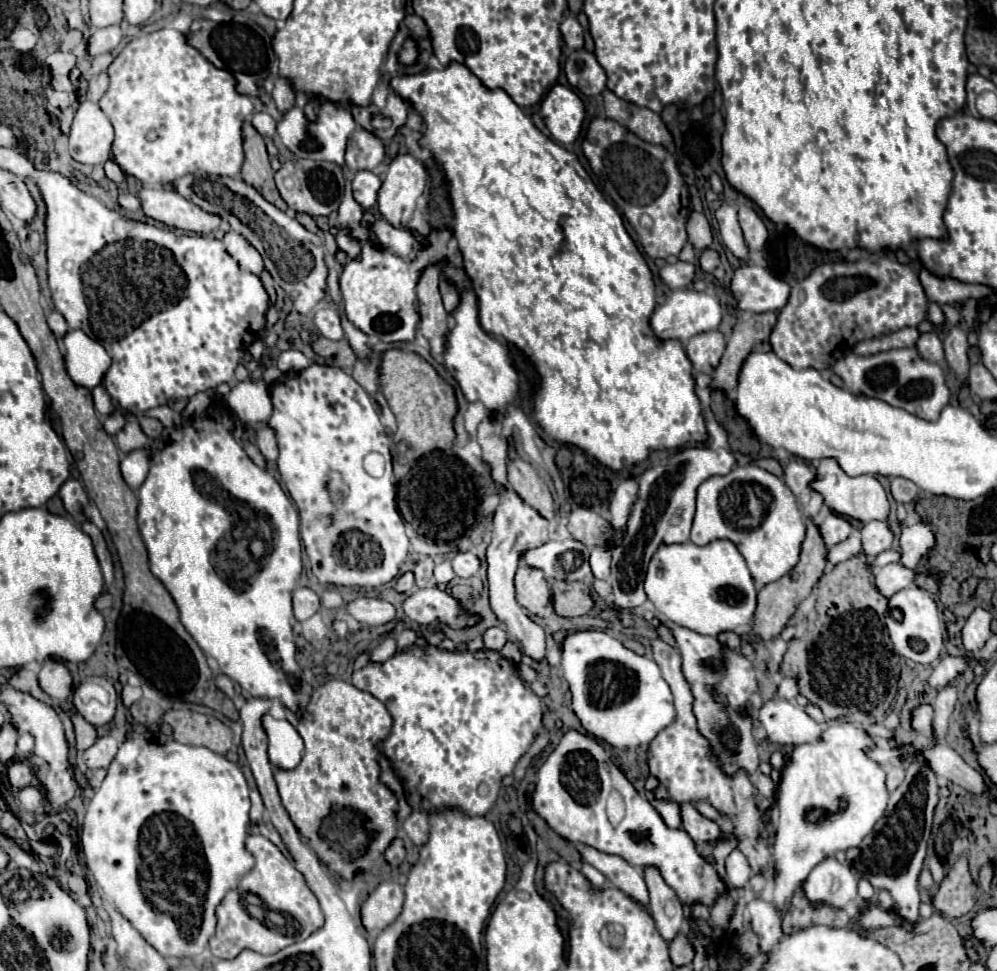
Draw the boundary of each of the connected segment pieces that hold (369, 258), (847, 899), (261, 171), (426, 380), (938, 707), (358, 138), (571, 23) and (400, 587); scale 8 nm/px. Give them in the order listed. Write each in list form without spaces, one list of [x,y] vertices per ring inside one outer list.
[[[449,229],[421,235],[419,251],[411,261],[405,261],[373,243],[365,243],[361,257],[347,263],[339,279],[347,319],[363,333],[375,335],[377,339],[385,343],[413,341],[417,333],[417,323],[421,319],[417,313],[417,305],[415,305],[415,299],[417,299],[415,287],[419,283],[421,273],[429,265],[445,263],[447,253],[449,253],[449,241],[451,241]]]
[[[835,857],[821,861],[807,881],[805,893],[813,905],[829,903],[833,907],[845,907],[857,897],[857,879],[847,865],[841,865]]]
[[[243,123],[243,147],[245,147],[245,163],[241,167],[243,181],[261,191],[261,195],[269,199],[273,205],[285,209],[285,203],[279,197],[279,191],[273,181],[273,169],[269,165],[265,139],[255,131],[251,123]]]
[[[387,349],[381,355],[381,367],[379,367],[379,385],[381,393],[387,399],[395,419],[397,419],[397,431],[391,437],[393,445],[393,465],[401,479],[409,473],[409,469],[415,465],[415,461],[433,451],[449,451],[455,439],[453,431],[453,417],[457,413],[457,401],[455,391],[449,383],[445,383],[437,371],[417,353],[401,351],[401,349]]]
[[[947,685],[943,689],[939,689],[933,709],[935,709],[935,719],[933,719],[933,729],[935,729],[935,737],[943,737],[947,731],[947,721],[955,709],[957,703],[957,689],[953,685]]]
[[[357,129],[349,137],[349,147],[345,153],[345,165],[351,171],[371,171],[385,157],[383,143],[369,131]]]
[[[567,17],[567,19],[561,23],[561,35],[563,35],[565,45],[567,45],[571,51],[583,49],[583,27],[579,25],[579,21],[577,21],[575,17]]]
[[[405,571],[405,573],[397,579],[395,589],[397,589],[399,593],[409,593],[409,591],[413,591],[413,589],[415,589],[415,577],[413,577],[413,573],[411,573],[411,571]]]

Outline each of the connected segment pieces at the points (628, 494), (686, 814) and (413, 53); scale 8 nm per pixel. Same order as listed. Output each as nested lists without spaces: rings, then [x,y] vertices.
[[[627,477],[619,483],[613,499],[611,499],[611,505],[609,505],[609,511],[611,511],[611,525],[617,529],[617,531],[623,531],[625,529],[625,523],[627,523],[627,517],[629,517],[629,511],[631,511],[631,505],[637,497],[637,481],[635,477]]]
[[[683,803],[681,807],[681,827],[693,837],[697,845],[717,843],[723,839],[723,831],[715,821],[705,819],[691,803]]]
[[[407,39],[405,45],[399,51],[399,63],[401,65],[411,65],[415,59],[417,59],[417,45],[415,45],[413,39]]]

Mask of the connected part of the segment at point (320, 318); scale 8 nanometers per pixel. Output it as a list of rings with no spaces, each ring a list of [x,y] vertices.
[[[321,307],[315,313],[315,327],[325,339],[331,339],[331,341],[343,339],[343,327],[341,327],[339,313],[335,307]]]

